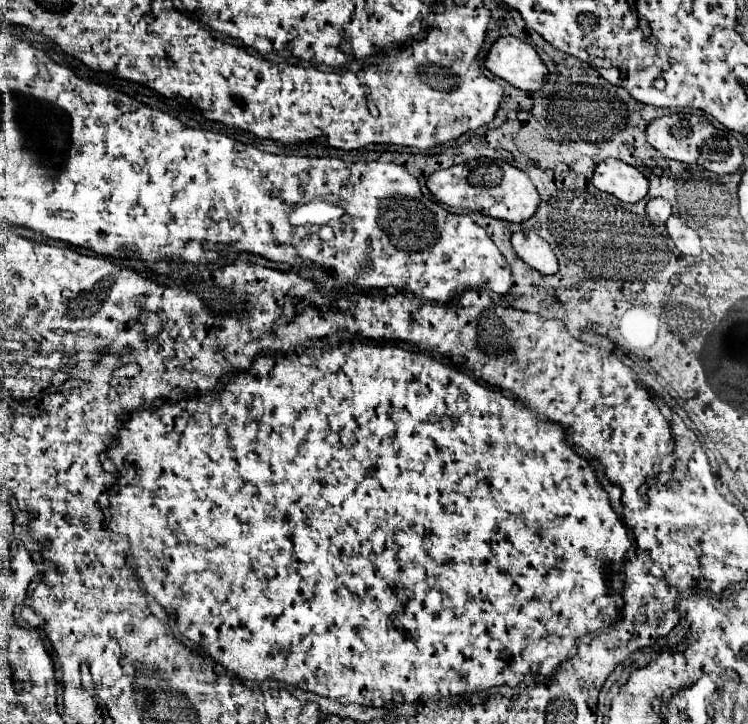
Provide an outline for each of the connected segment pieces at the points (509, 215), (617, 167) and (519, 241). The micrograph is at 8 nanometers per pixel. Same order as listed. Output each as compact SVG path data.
M473 159L461 165L453 165L449 169L435 171L427 179L427 189L445 205L449 207L463 207L471 211L479 211L483 215L505 219L511 223L523 223L533 217L535 209L539 207L539 193L531 179L519 171L517 167L495 161L495 159Z
M607 159L595 167L593 185L625 203L641 201L649 189L649 181L641 171L617 159Z
M515 231L511 237L513 251L521 261L525 261L531 269L539 271L541 275L553 275L557 273L557 257L553 255L547 241L543 241L533 231Z

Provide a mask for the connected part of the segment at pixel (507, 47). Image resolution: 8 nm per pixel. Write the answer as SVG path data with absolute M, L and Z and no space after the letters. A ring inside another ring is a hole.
M499 37L485 57L485 67L523 91L539 91L547 77L547 67L537 51L515 37Z

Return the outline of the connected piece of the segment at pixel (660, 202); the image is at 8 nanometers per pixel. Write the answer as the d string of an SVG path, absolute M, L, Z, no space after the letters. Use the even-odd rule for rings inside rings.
M651 199L649 203L647 203L647 217L651 219L651 221L659 221L659 223L665 223L667 221L667 217L671 215L671 205L669 205L669 201L667 199Z

